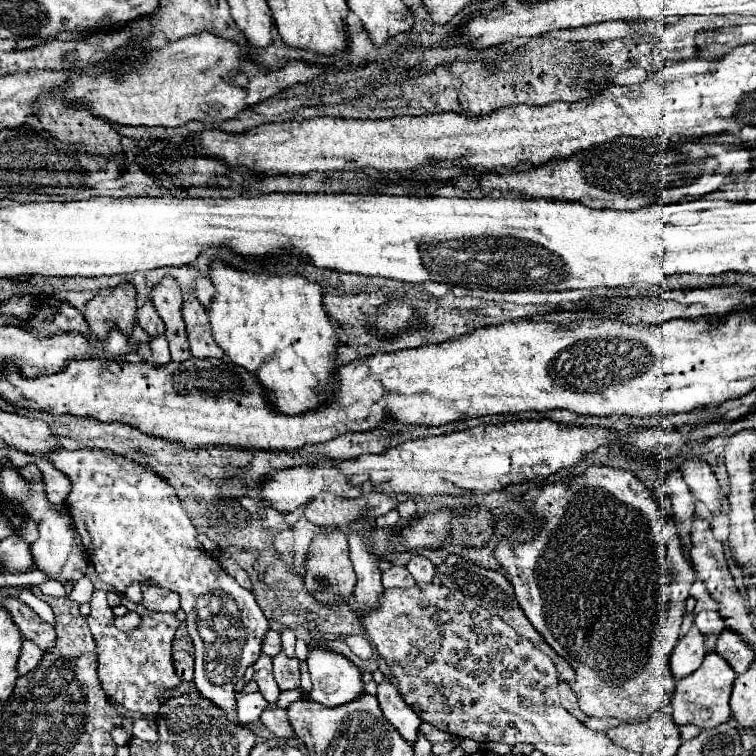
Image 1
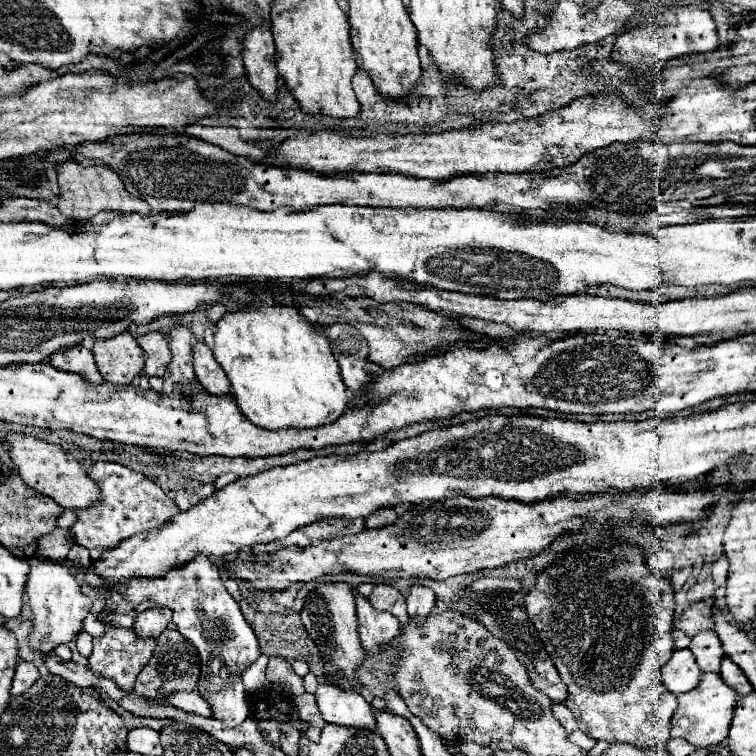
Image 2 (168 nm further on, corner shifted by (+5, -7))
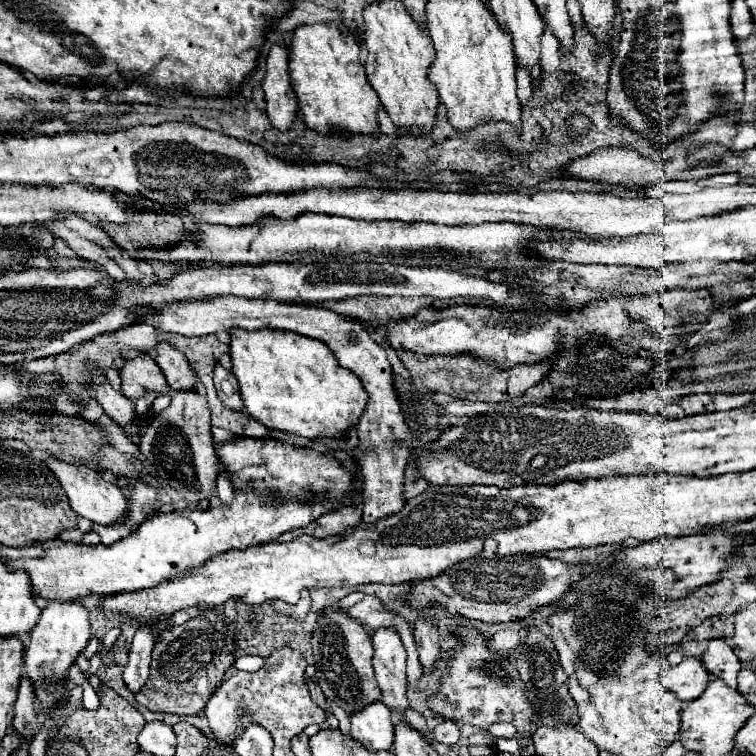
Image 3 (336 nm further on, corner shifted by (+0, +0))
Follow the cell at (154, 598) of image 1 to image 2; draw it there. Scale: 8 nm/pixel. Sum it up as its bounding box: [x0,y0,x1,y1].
[133,607,171,639]

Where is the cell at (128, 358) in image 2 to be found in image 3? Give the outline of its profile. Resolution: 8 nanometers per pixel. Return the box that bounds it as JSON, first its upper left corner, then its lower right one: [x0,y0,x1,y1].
[118,352,168,398]

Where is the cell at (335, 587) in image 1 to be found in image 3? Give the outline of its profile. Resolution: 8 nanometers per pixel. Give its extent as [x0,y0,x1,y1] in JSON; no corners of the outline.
[312,608,380,714]

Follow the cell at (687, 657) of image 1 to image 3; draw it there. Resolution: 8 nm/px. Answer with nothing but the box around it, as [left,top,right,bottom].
[662,656,710,702]

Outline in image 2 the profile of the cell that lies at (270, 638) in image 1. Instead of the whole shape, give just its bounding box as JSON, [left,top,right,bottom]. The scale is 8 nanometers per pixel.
[267,657,305,695]

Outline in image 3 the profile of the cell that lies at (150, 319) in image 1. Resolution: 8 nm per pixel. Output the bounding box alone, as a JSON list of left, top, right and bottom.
[154,342,196,390]

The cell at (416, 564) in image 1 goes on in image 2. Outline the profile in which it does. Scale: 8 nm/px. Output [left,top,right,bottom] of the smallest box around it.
[407,587,435,625]

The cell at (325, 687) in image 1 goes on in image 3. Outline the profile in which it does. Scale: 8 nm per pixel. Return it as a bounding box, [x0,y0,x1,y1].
[350,702,394,750]

